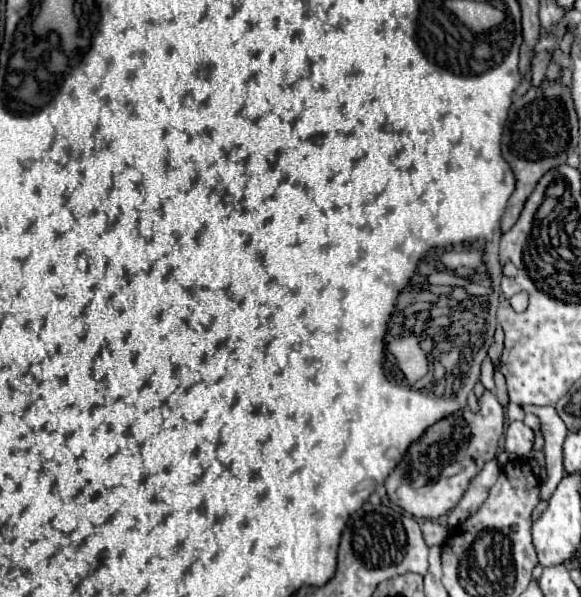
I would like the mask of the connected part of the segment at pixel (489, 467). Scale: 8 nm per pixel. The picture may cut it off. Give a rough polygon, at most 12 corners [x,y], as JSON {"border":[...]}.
{"border":[[487,461],[469,481],[447,525],[457,527],[489,497],[501,467]]}

